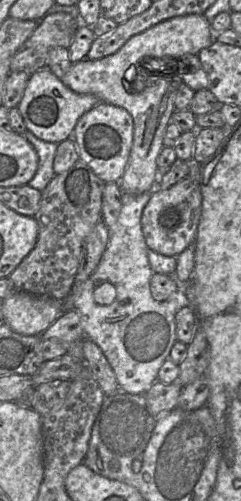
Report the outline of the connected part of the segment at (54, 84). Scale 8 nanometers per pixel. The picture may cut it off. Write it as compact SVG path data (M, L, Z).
M47 67L30 75L23 97L16 107L26 129L40 140L60 143L73 138L79 118L100 103L92 94L79 94L65 86Z

